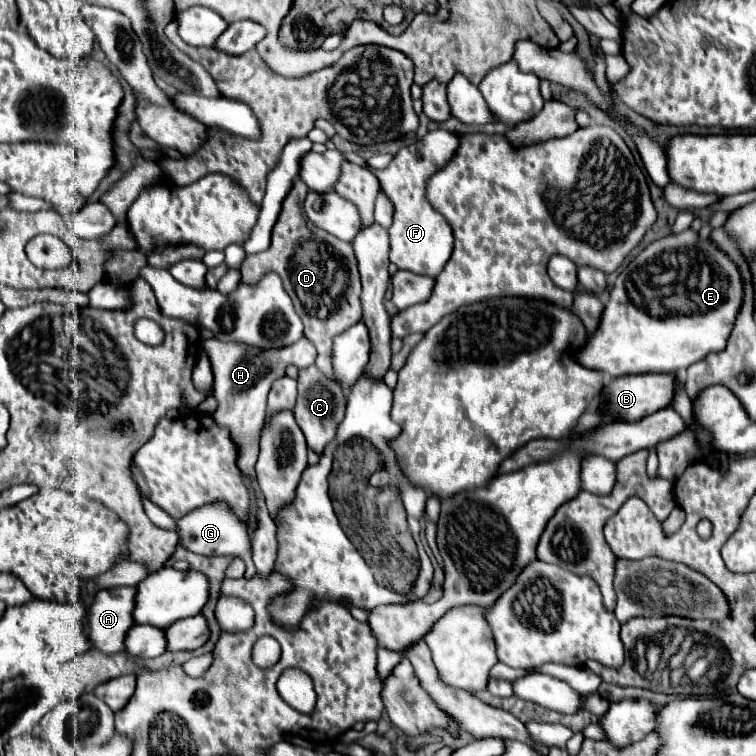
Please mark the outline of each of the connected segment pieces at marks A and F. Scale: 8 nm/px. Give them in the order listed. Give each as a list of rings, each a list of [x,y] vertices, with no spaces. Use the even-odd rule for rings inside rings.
[[[113,587],[113,589],[101,589],[97,591],[93,603],[87,609],[87,637],[93,649],[101,653],[119,653],[123,651],[123,639],[129,627],[133,625],[133,599],[135,599],[135,587]]]
[[[437,129],[437,131],[429,131],[423,139],[401,147],[397,155],[393,157],[393,161],[389,163],[389,167],[385,169],[375,169],[367,163],[367,169],[373,171],[373,175],[377,175],[381,189],[387,193],[387,197],[395,205],[393,225],[389,227],[389,237],[391,237],[389,259],[399,269],[407,269],[417,275],[435,279],[451,257],[453,231],[449,223],[445,221],[445,217],[439,215],[425,199],[425,183],[439,167],[443,167],[451,159],[457,147],[459,143],[457,143],[455,133]]]

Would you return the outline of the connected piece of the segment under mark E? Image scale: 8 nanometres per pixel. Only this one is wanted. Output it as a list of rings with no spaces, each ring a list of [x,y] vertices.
[[[691,229],[679,235],[667,235],[643,249],[617,277],[611,297],[601,315],[595,335],[573,353],[573,361],[587,369],[603,371],[611,377],[633,375],[641,371],[675,373],[705,359],[707,353],[723,351],[725,341],[741,307],[741,275],[737,267],[709,239],[701,241]]]

